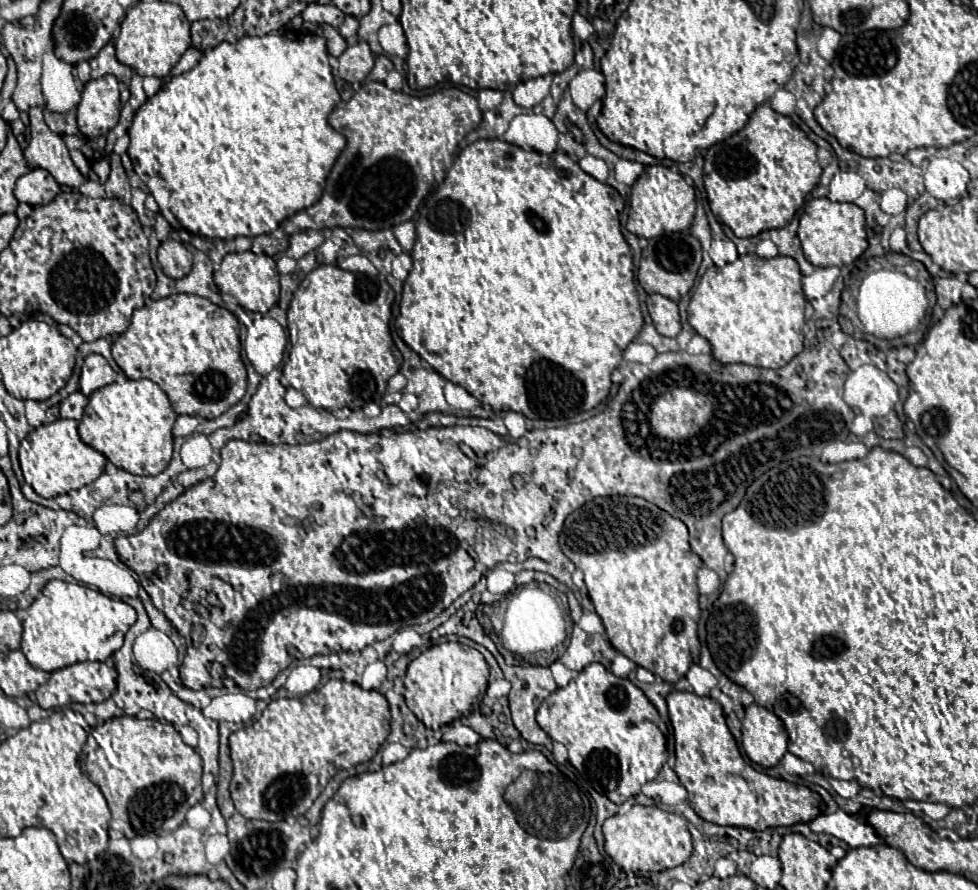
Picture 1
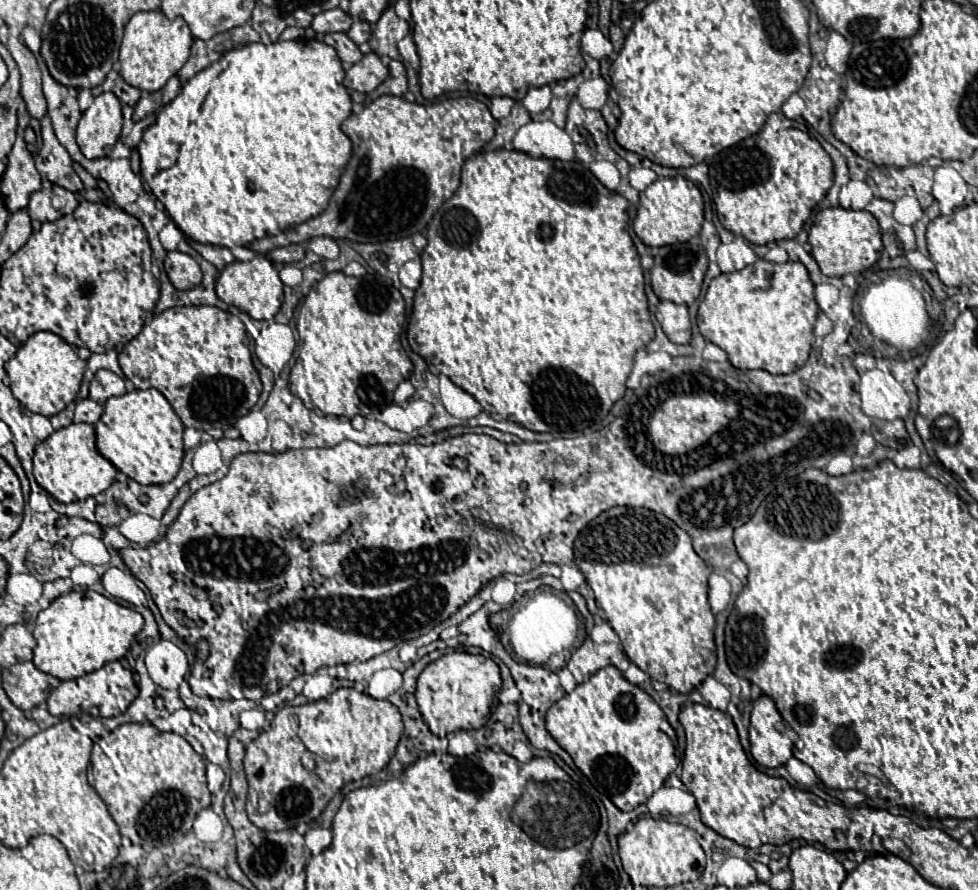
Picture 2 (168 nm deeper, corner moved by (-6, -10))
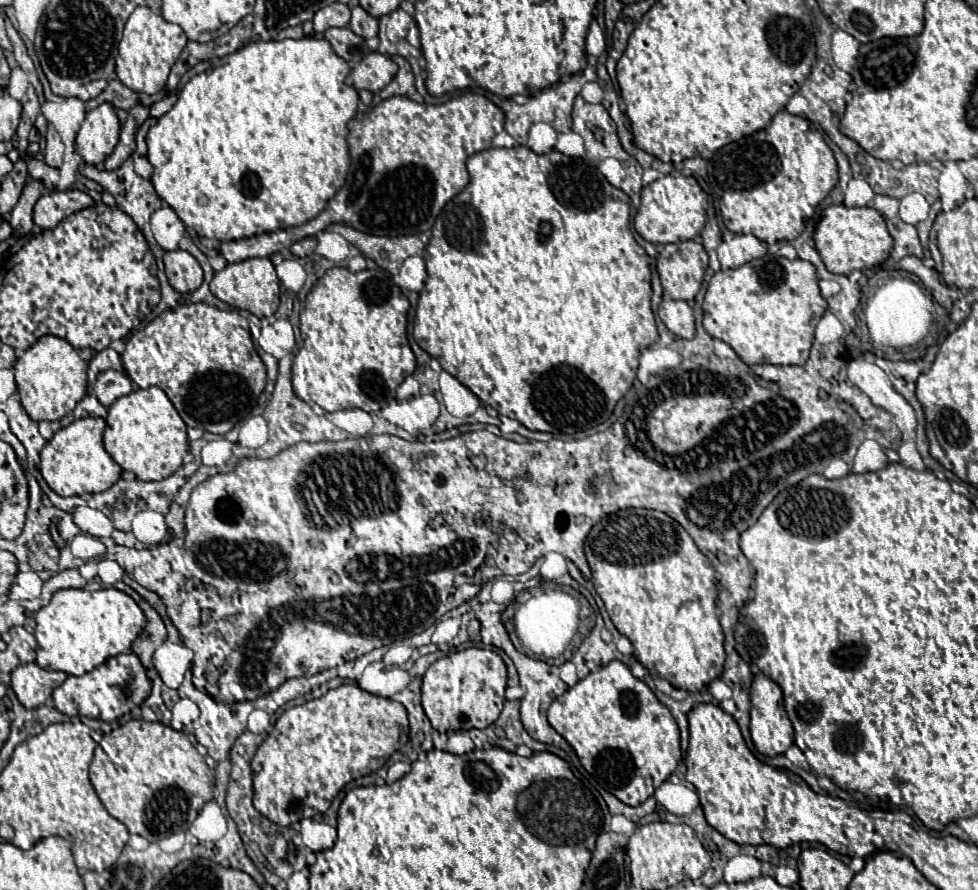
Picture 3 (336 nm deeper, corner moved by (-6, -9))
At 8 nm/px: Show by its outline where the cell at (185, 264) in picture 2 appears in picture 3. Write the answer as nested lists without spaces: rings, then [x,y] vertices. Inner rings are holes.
[[[176,249],[164,253],[164,265],[168,281],[178,293],[192,293],[202,285],[202,267],[188,251]]]

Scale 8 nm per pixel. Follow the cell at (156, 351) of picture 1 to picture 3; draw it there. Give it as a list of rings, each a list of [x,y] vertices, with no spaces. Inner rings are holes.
[[[188,303],[160,313],[152,323],[148,323],[128,339],[126,349],[120,357],[126,375],[138,387],[160,387],[174,403],[176,411],[188,427],[210,433],[228,433],[238,421],[246,419],[266,387],[266,365],[254,349],[248,321],[235,309],[220,311],[218,307],[206,303]]]

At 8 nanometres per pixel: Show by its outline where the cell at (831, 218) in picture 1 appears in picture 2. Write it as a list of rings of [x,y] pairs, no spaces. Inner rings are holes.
[[[826,208],[820,210],[814,218],[814,224],[808,232],[808,242],[812,246],[812,258],[818,262],[824,276],[858,276],[862,270],[874,266],[882,252],[880,226],[870,212],[854,212],[844,208]]]

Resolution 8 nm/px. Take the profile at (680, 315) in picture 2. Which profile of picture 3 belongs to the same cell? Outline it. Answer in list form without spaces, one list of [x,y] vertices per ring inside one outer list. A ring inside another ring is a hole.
[[[666,297],[660,303],[658,315],[676,337],[682,337],[682,339],[692,339],[694,337],[694,333],[696,333],[694,311],[686,301],[676,301],[676,299]]]

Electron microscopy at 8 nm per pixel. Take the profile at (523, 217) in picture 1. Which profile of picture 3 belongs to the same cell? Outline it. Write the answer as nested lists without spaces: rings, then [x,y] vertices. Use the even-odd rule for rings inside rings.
[[[524,145],[514,149],[490,147],[486,151],[474,153],[466,165],[470,173],[470,183],[462,193],[458,193],[446,203],[432,227],[432,239],[426,247],[424,261],[428,279],[424,289],[420,291],[414,321],[414,339],[426,353],[438,359],[444,371],[460,379],[462,385],[466,385],[474,395],[478,395],[482,405],[494,407],[500,415],[516,419],[532,431],[574,435],[578,431],[586,431],[604,423],[612,415],[616,403],[632,387],[636,379],[640,351],[658,341],[656,321],[650,309],[652,275],[646,251],[634,241],[634,235],[630,231],[630,197],[622,189],[612,187],[606,177],[596,169],[596,165],[582,159],[566,157],[558,151],[538,155]]]

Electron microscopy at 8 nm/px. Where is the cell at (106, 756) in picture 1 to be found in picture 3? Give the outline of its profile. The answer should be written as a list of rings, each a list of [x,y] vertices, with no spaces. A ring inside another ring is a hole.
[[[144,719],[120,725],[98,743],[89,778],[106,811],[122,821],[130,833],[154,843],[172,833],[186,831],[202,805],[212,799],[214,789],[212,771],[188,737],[160,721],[148,723]]]

